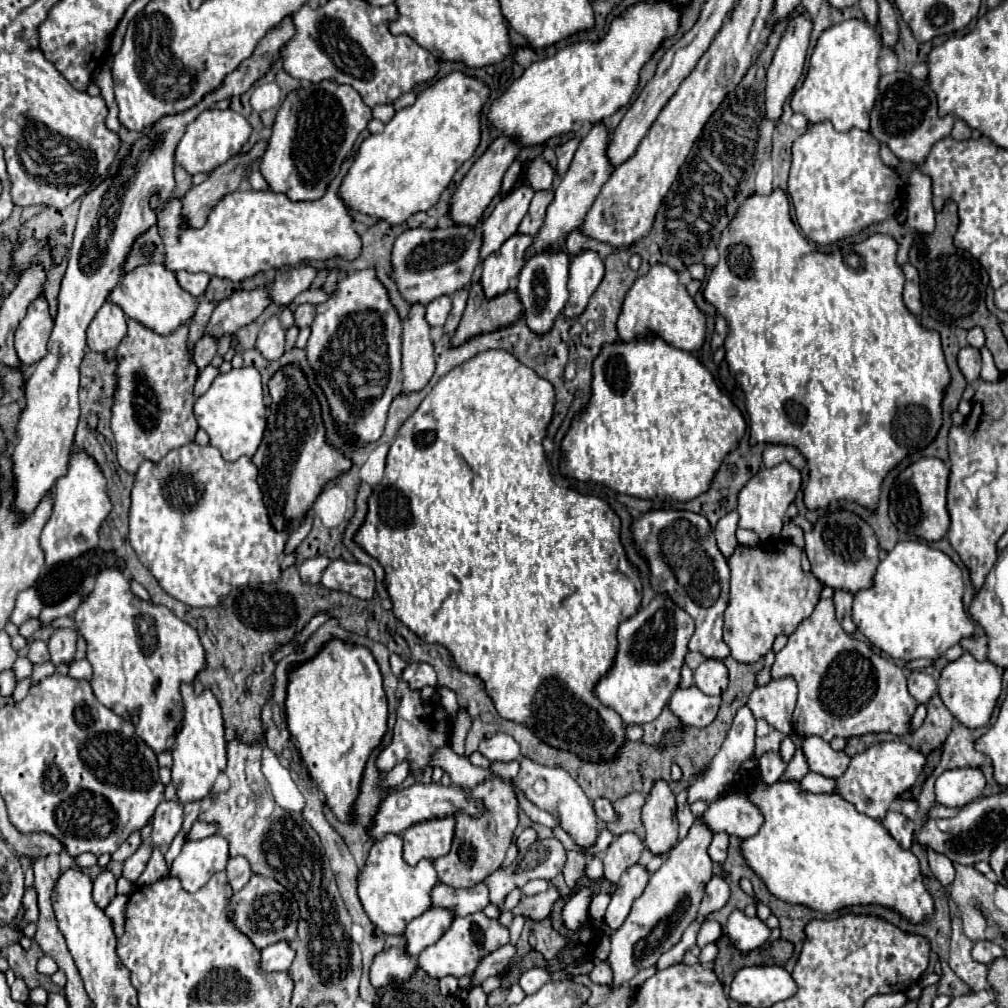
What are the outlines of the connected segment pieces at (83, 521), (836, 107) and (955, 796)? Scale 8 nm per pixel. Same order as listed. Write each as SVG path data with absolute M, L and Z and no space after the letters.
M73 447L67 473L59 477L53 489L53 513L41 531L41 547L47 565L51 567L95 549L99 543L99 525L107 519L107 513L111 513L111 499L107 495L107 479L103 477L103 471L95 465L95 457L85 449Z
M847 19L825 29L813 49L807 77L791 97L791 109L805 115L811 125L831 121L835 131L853 127L869 131L869 113L875 105L879 81L879 49L877 31L859 19Z
M947 769L935 781L935 797L937 803L949 807L963 807L977 797L985 787L985 777L981 769Z

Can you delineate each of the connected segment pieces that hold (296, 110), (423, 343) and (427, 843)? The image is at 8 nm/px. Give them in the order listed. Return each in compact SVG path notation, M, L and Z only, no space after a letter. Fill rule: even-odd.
M335 81L305 83L299 91L289 93L277 113L269 147L261 159L261 173L269 189L285 193L291 201L321 199L337 177L345 157L351 155L369 119L371 109L351 85L339 85Z
M411 305L409 315L403 319L403 391L419 391L423 389L433 371L435 371L435 355L433 355L433 341L431 341L431 327L423 317L425 305Z
M455 817L427 819L403 831L403 859L415 865L419 859L437 859L449 853Z

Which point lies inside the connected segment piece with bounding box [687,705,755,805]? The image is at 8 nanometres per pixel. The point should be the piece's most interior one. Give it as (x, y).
(739, 746)

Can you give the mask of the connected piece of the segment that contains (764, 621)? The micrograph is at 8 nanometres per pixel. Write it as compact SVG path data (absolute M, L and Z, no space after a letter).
M775 541L769 545L761 545L761 547L737 545L735 553L727 559L730 567L730 591L729 605L725 609L723 639L729 645L731 655L737 661L741 663L759 661L761 657L765 657L767 651L771 651L773 641L779 635L791 635L797 629L797 625L813 613L823 585L811 573L803 571L801 557L803 557L803 551L797 545L789 541Z

